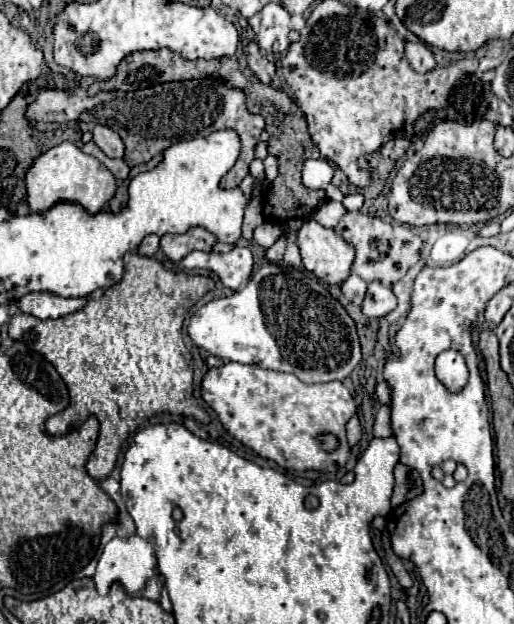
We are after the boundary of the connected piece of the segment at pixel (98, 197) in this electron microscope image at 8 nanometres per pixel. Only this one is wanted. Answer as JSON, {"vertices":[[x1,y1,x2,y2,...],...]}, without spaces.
{"vertices":[[62,142,54,148,50,148,48,152,40,154,30,164,30,168,26,170,26,176,24,176,24,186,26,186,26,204,28,204,30,212,44,212,60,200,70,200,70,202,80,202,90,214,96,214,114,196,116,178,94,156,84,154,72,142]]}

